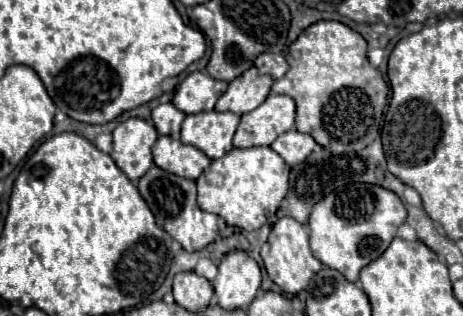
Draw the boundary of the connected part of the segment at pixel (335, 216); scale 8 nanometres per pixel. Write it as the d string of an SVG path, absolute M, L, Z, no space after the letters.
M353 183L345 189L323 197L309 215L309 241L313 255L329 269L339 271L347 281L355 283L359 271L375 261L391 245L397 227L405 223L407 209L403 201L389 189L369 183Z

